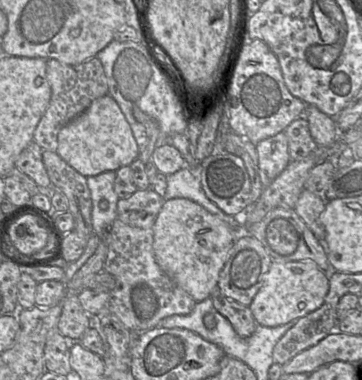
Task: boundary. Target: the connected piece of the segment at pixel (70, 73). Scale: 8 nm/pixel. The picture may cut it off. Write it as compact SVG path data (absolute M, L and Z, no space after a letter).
M96 56L78 65L66 65L55 59L47 59L46 75L51 86L51 98L34 131L33 141L43 150L57 152L59 131L83 113L93 100L107 95L108 84L102 63Z

